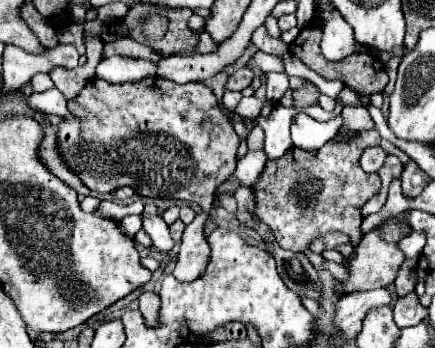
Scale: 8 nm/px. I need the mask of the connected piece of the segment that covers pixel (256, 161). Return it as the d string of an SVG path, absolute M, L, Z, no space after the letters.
M248 152L238 164L232 174L232 182L242 188L252 188L252 184L258 180L266 164L266 154L264 152Z

